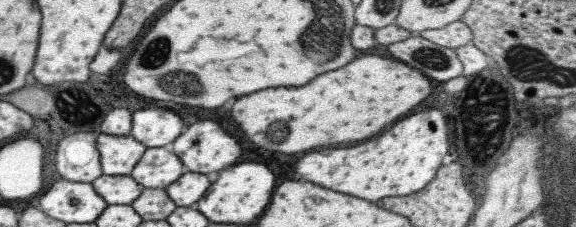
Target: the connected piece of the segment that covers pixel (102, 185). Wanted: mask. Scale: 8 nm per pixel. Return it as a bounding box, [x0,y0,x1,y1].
[92,175,144,205]

